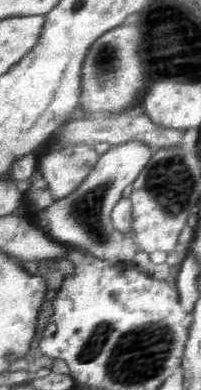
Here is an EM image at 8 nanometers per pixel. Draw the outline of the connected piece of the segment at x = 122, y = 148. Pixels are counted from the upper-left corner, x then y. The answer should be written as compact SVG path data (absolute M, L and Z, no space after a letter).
M128 141L109 148L102 155L102 160L94 165L93 171L69 196L54 200L48 208L41 210L37 221L47 221L47 234L64 245L73 245L85 253L103 260L115 260L117 263L130 263L138 247L134 238L115 229L111 221L114 205L122 199L123 189L131 185L143 174L143 169L150 162L154 151L143 141Z

